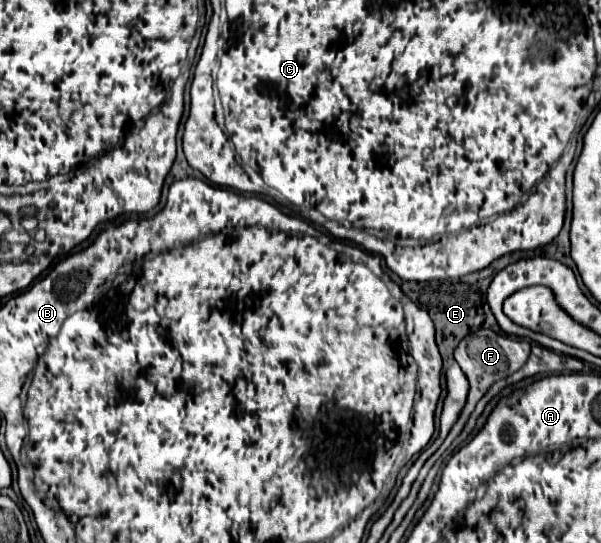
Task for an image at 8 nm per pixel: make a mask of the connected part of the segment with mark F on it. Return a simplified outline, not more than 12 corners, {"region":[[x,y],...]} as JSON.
{"region":[[477,330],[455,348],[471,390],[445,444],[487,390],[531,354],[531,342]]}

